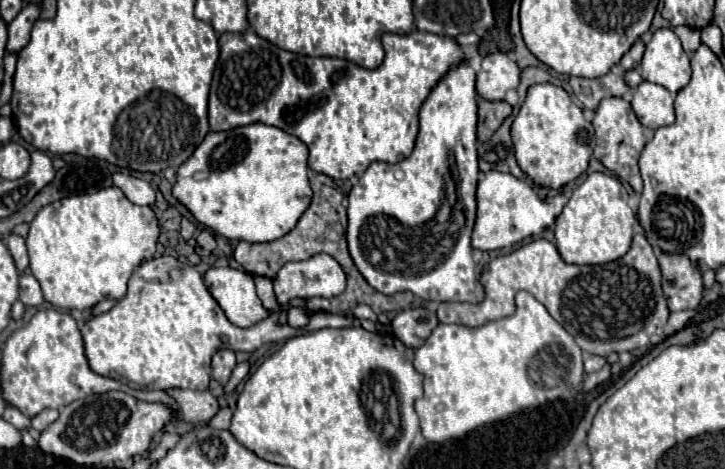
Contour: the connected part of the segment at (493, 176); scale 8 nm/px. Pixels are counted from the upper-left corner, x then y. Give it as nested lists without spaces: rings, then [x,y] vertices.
[[[491,170],[483,174],[477,186],[477,220],[471,236],[471,246],[479,250],[499,250],[509,248],[529,236],[537,236],[555,222],[565,202],[567,198],[563,194],[541,200],[531,184],[517,180],[511,174]]]

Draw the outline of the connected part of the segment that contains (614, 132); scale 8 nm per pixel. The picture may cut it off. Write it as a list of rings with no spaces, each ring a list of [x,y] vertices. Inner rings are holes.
[[[619,96],[603,98],[599,102],[599,106],[595,110],[595,118],[593,118],[593,128],[595,128],[595,136],[597,136],[597,146],[595,146],[593,156],[607,170],[611,170],[621,182],[627,182],[639,194],[643,190],[643,180],[639,174],[639,156],[641,156],[641,150],[645,148],[645,144],[651,140],[653,130],[639,124],[631,104]]]

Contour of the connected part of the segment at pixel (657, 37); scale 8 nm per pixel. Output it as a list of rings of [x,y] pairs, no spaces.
[[[661,28],[653,34],[641,60],[641,76],[665,86],[673,96],[691,80],[689,56],[671,28]]]

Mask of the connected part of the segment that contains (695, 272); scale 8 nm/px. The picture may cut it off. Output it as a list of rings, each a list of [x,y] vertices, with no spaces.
[[[659,254],[661,266],[661,286],[667,298],[669,310],[689,310],[697,308],[703,294],[701,270],[687,260],[687,256],[667,256]]]

